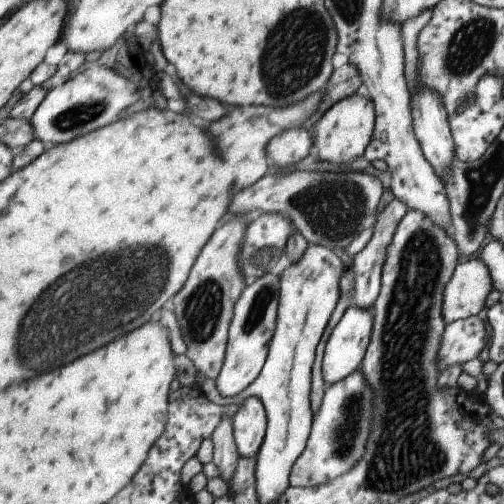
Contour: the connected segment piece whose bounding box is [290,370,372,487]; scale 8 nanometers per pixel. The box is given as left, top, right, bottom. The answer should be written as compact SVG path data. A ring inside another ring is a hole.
M357 370L339 382L324 387L323 397L313 419L308 446L301 452L290 476L296 487L317 487L332 482L359 462L364 452L371 418L371 389Z

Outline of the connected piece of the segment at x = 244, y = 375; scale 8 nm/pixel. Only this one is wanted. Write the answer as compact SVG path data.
M267 273L257 282L250 284L241 295L230 328L228 356L221 369L216 386L221 396L241 394L252 382L255 382L265 366L270 344L278 325L278 306L281 298L282 278L280 275Z

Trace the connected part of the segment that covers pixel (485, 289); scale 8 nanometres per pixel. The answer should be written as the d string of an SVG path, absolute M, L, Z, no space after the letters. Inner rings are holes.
M481 259L467 260L455 265L451 278L444 286L442 294L442 319L448 325L454 320L461 320L468 316L476 315L483 307L483 300L491 292L493 285L488 268Z

